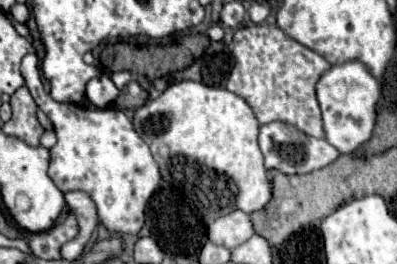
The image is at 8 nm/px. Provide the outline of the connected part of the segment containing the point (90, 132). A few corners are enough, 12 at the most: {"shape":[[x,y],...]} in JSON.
{"shape":[[58,103],[54,125],[50,179],[86,191],[108,231],[138,235],[160,169],[120,109]]}

